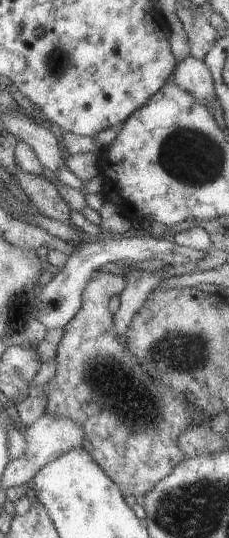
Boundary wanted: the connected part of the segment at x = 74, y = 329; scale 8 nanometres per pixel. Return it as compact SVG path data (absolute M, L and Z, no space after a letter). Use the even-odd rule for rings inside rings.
M93 273L82 295L79 312L63 329L63 338L57 349L55 375L48 381L49 397L46 411L51 415L69 417L85 431L83 447L103 469L105 475L119 487L125 496L145 496L159 479L163 479L179 461L186 459L177 446L177 437L193 427L209 426L210 419L197 413L195 407L187 405L183 397L175 397L171 389L159 385L149 373L143 371L141 363L129 353L124 338L117 337L113 331L113 316L109 311L109 302L115 295L121 294L127 287L124 277L112 273Z

